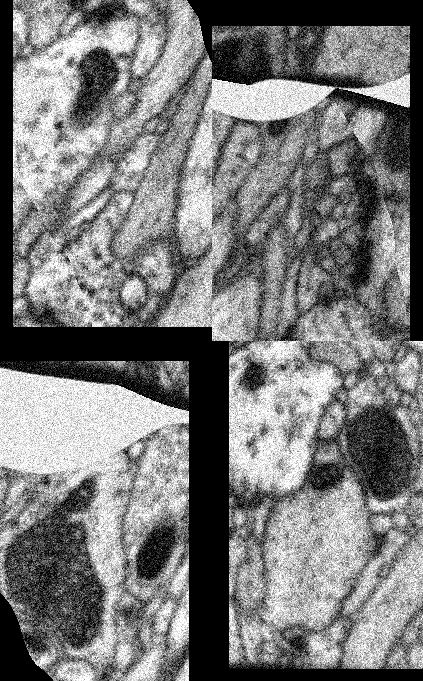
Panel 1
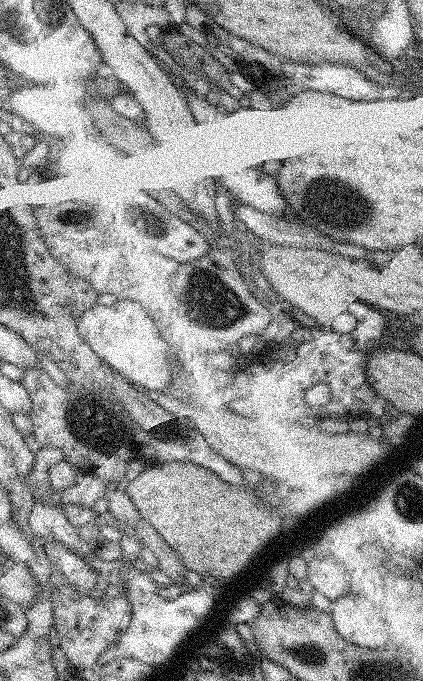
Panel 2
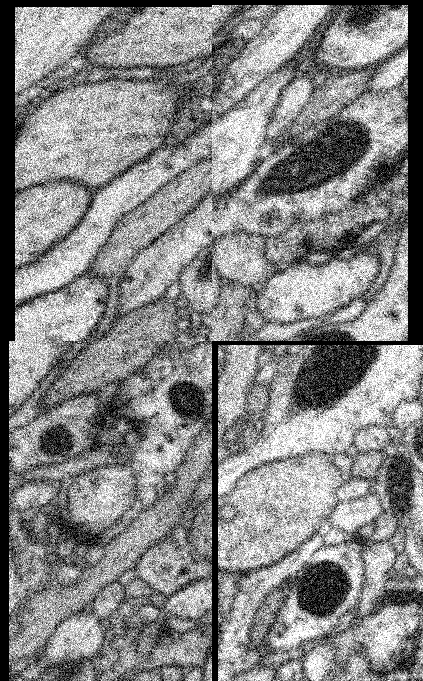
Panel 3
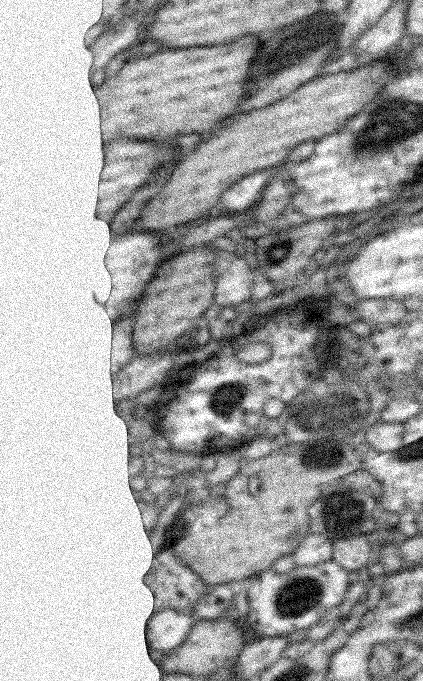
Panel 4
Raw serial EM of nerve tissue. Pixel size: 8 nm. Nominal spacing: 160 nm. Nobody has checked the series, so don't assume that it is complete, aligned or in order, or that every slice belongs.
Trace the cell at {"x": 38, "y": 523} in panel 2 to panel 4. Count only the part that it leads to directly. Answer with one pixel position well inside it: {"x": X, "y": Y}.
{"x": 315, "y": 550}

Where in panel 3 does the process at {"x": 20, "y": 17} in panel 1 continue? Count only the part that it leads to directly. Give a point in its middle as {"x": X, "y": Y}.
{"x": 78, "y": 638}

